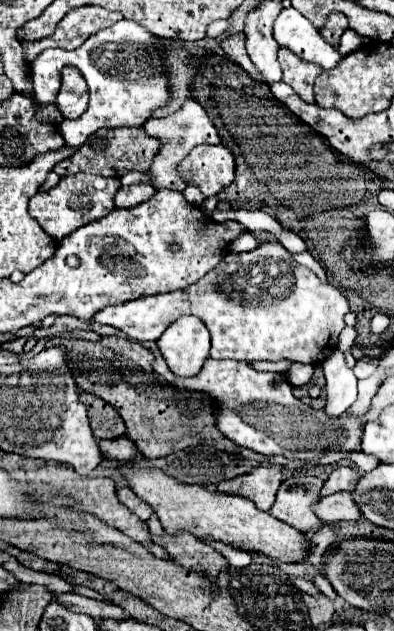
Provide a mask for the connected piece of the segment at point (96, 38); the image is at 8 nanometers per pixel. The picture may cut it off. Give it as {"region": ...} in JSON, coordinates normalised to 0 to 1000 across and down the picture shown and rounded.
{"region":[[[305,32],[279,44],[234,54],[203,76],[157,79],[122,76],[81,98],[86,155],[96,162],[137,162],[152,143],[152,114],[162,105],[188,105],[208,114],[223,143],[223,174],[190,190],[162,189],[147,200],[168,228],[198,235],[249,203],[305,203],[305,200],[360,200],[381,177],[416,168],[431,155],[421,146],[416,101],[406,82],[406,63],[345,35]]]}

